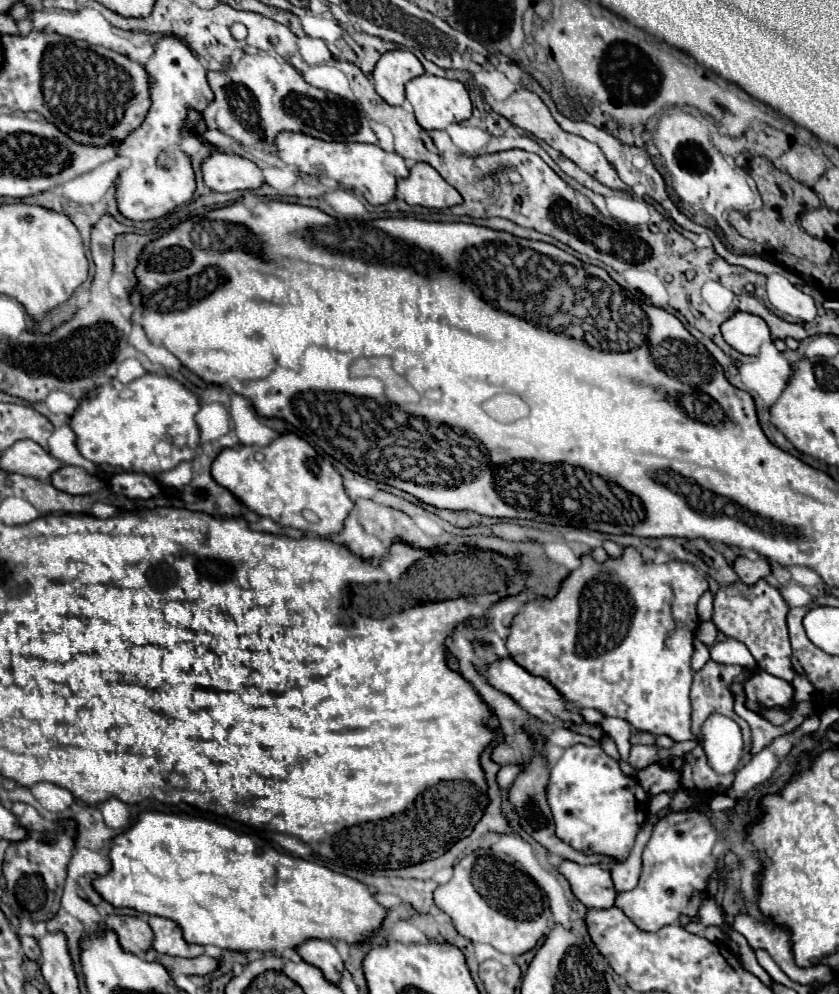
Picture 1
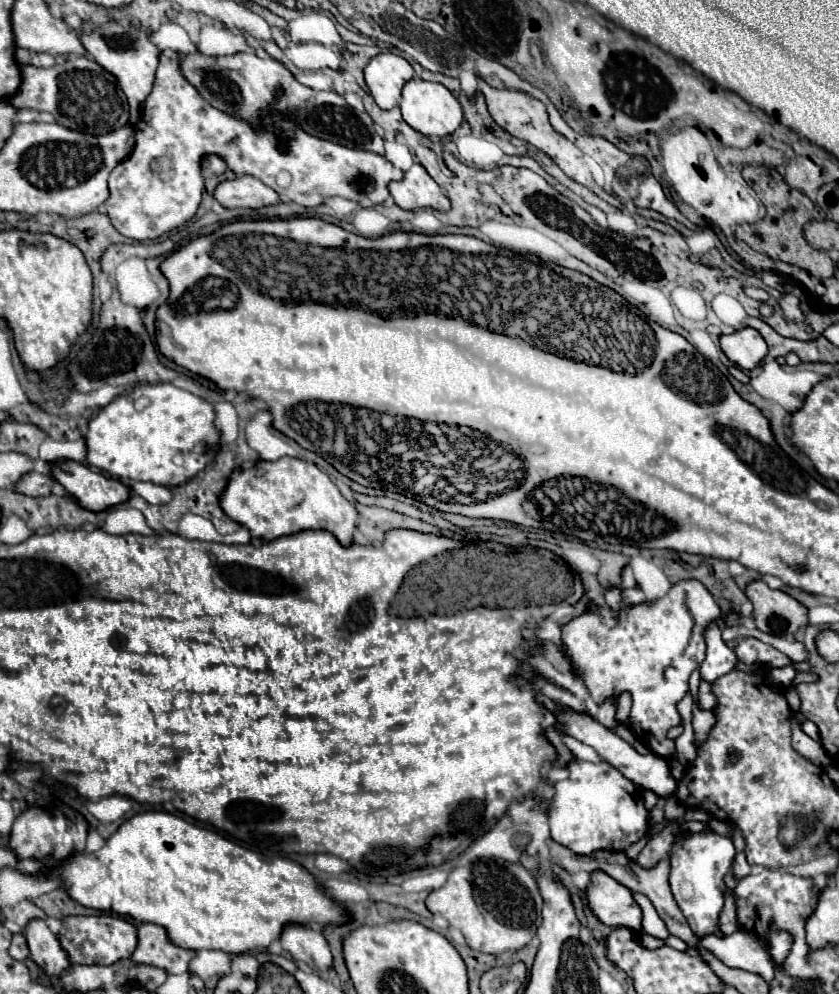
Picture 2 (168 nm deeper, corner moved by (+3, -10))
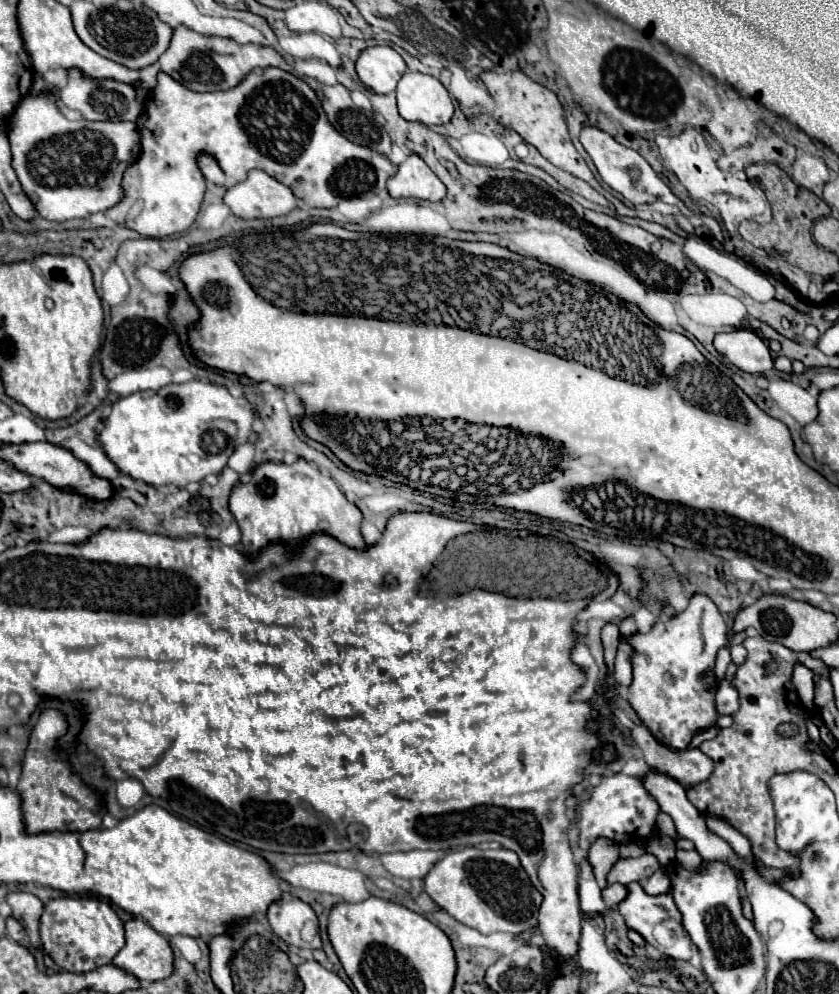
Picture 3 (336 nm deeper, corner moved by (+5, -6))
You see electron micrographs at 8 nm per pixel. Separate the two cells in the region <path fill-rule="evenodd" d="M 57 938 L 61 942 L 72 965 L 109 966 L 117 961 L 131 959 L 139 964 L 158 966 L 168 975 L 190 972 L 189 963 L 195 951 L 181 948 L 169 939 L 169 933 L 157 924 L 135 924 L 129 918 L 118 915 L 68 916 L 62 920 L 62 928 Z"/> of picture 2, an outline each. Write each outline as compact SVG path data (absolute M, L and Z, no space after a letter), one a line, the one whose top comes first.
M118 915L68 916L62 920L57 938L72 965L109 966L117 961L131 959L138 943L137 924Z
M137 924L138 943L131 960L139 964L158 966L168 975L190 972L189 963L195 957L195 951L181 948L169 939L169 933L157 924Z

